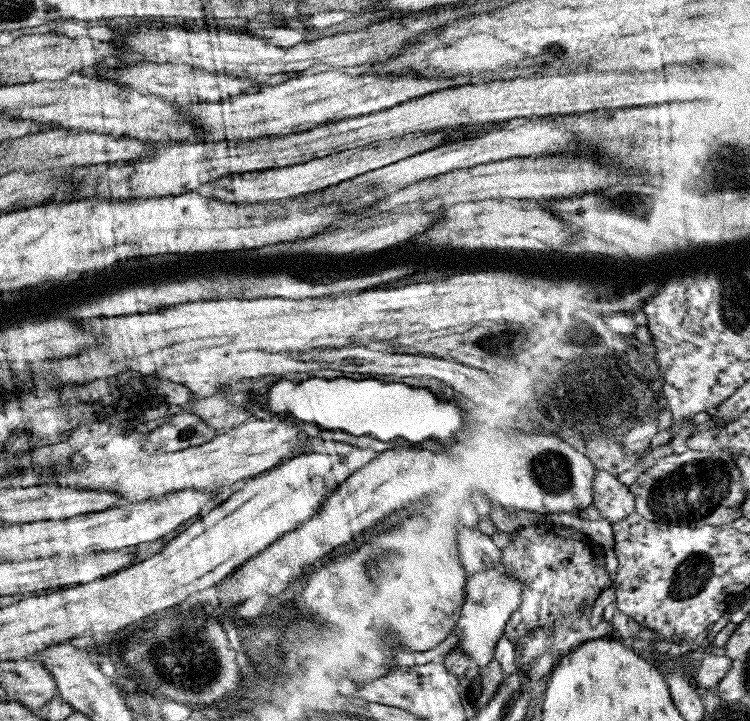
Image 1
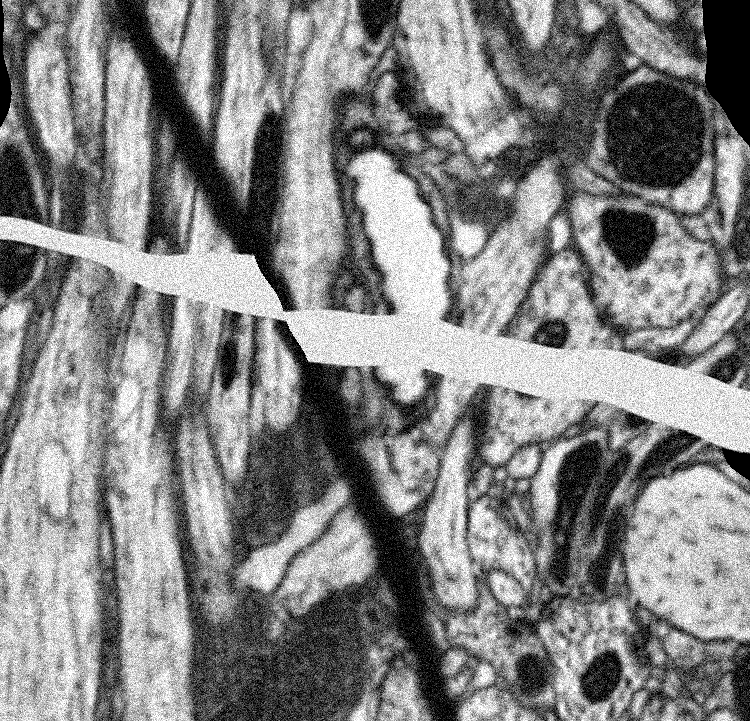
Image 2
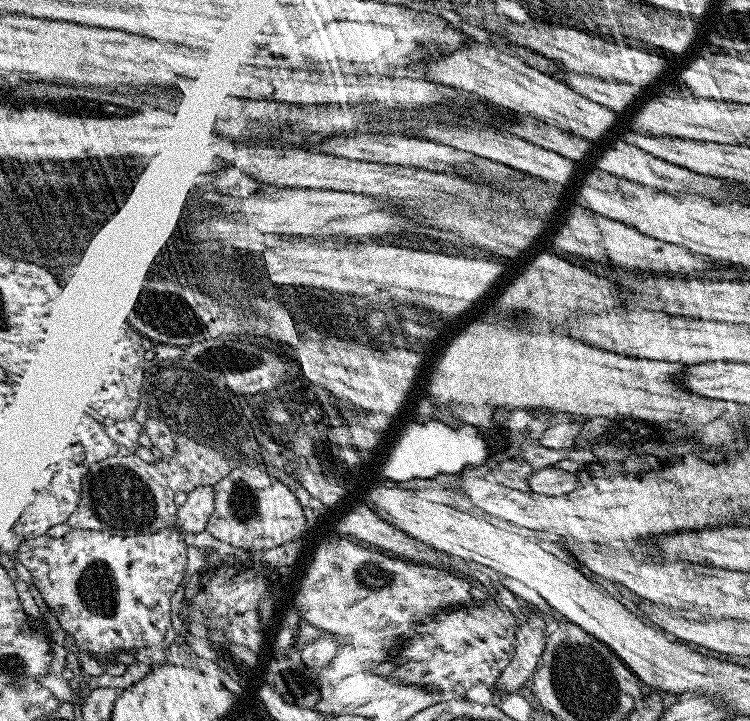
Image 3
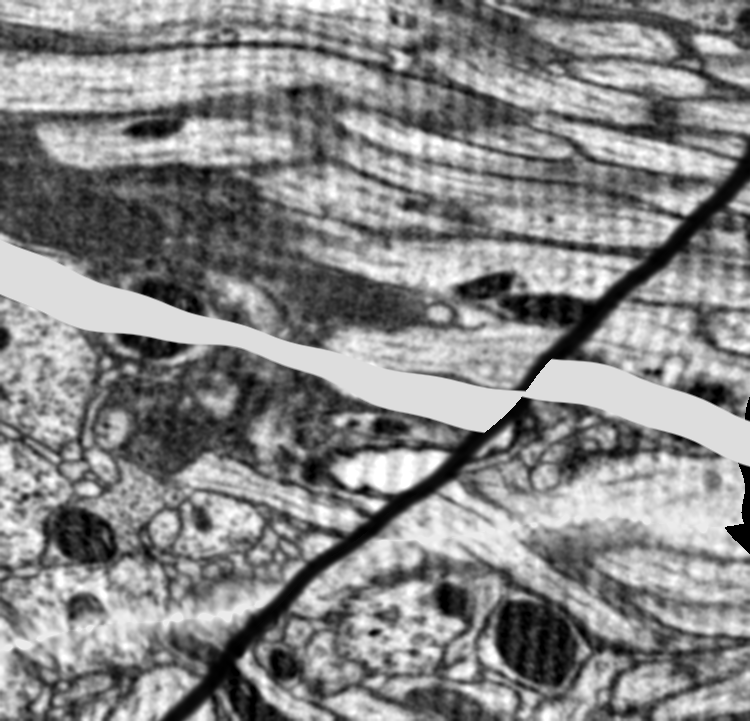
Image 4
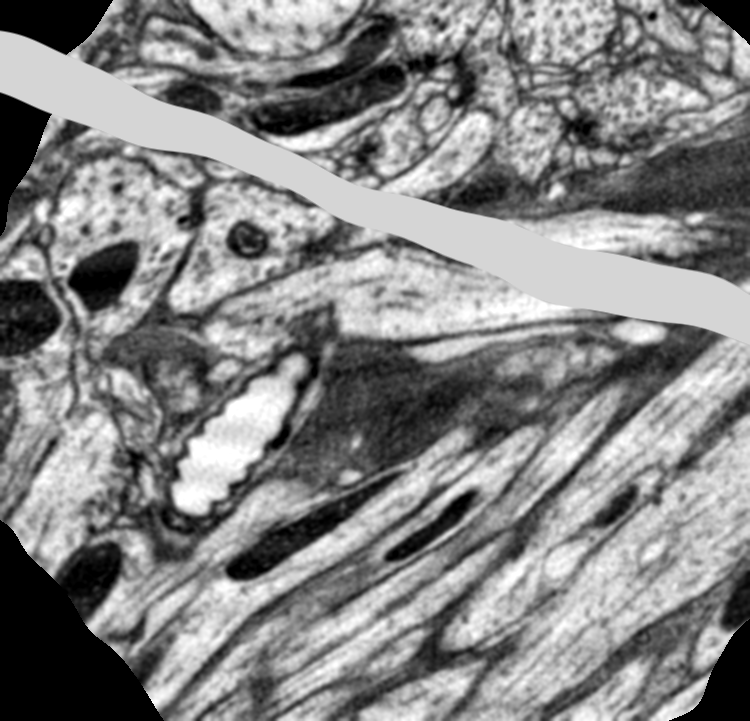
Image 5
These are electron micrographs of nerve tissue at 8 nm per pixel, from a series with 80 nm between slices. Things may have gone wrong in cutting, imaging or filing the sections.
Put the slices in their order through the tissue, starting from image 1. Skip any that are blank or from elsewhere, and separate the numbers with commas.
1, 3, 4, 2, 5

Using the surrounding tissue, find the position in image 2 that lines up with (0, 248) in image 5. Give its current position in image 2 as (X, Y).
(729, 186)

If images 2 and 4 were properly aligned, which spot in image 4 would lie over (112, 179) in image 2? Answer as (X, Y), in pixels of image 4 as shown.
(570, 83)

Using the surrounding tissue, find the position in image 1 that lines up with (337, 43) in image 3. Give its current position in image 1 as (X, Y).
(484, 55)

